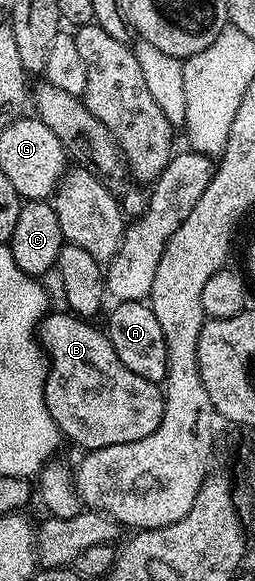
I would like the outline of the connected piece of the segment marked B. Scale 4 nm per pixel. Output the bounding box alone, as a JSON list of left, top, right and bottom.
[36,312,166,452]

